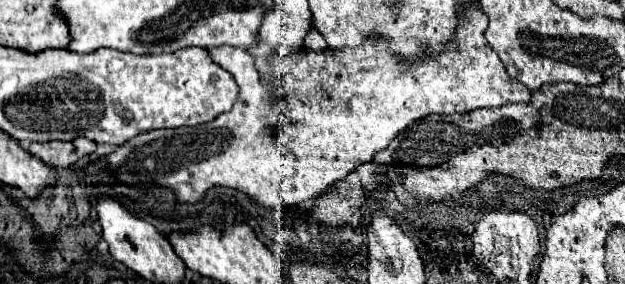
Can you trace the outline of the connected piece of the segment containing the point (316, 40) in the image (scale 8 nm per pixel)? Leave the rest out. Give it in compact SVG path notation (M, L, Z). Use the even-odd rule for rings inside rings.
M314 30L308 32L308 36L306 36L306 40L304 40L304 46L306 46L308 50L314 50L314 52L320 52L320 50L326 50L326 48L328 48L326 40L324 40L318 32L314 32Z

